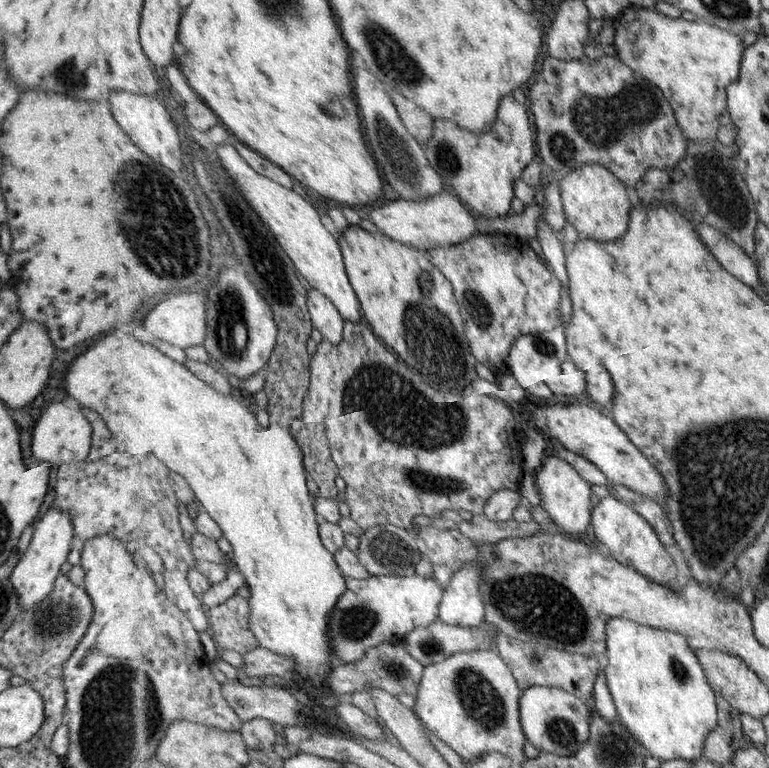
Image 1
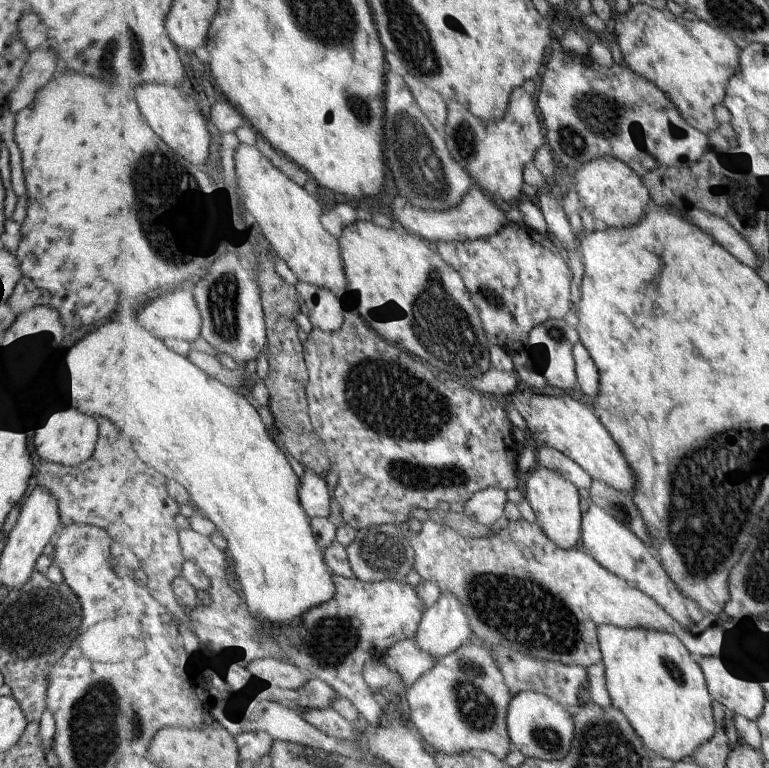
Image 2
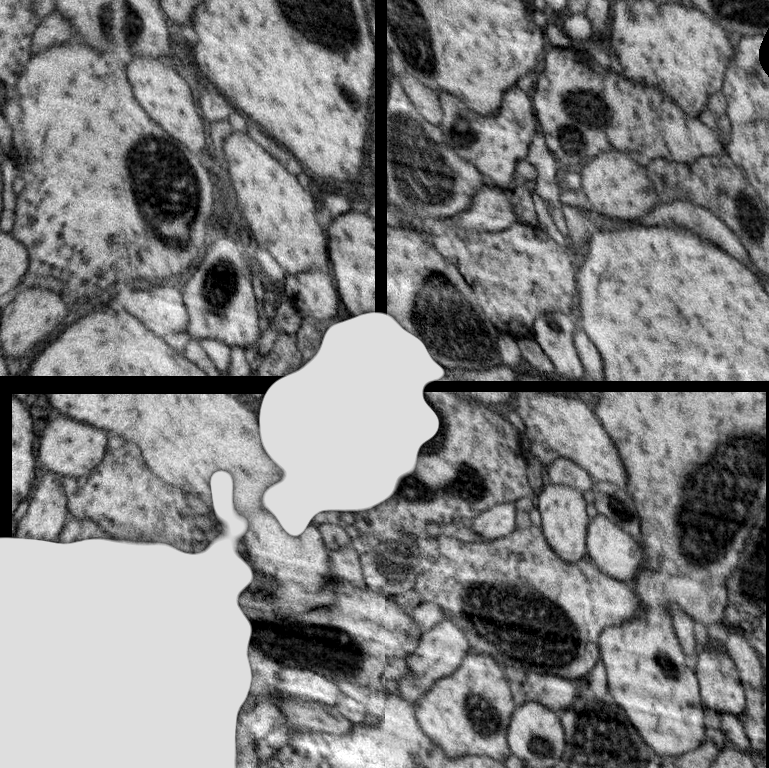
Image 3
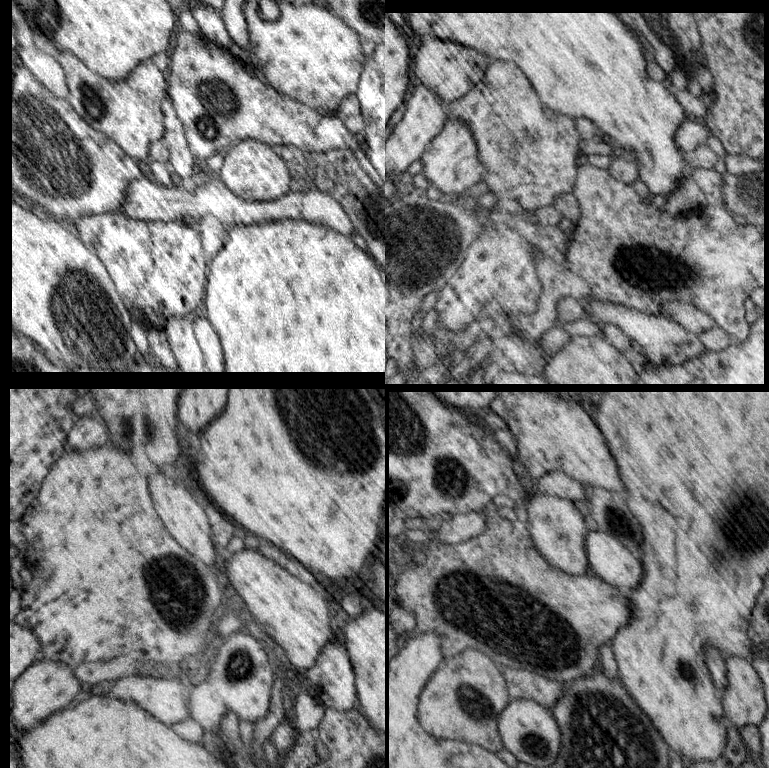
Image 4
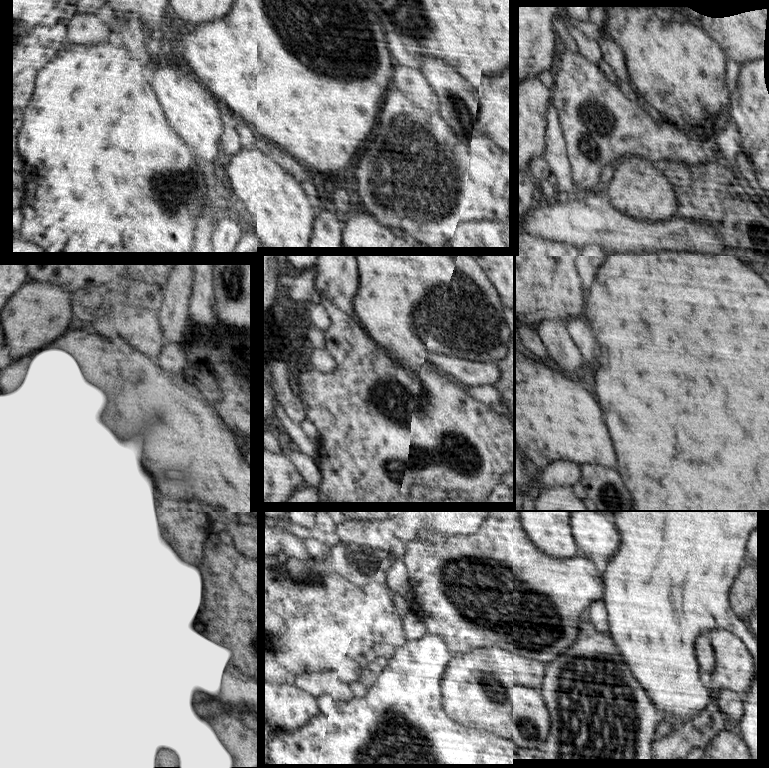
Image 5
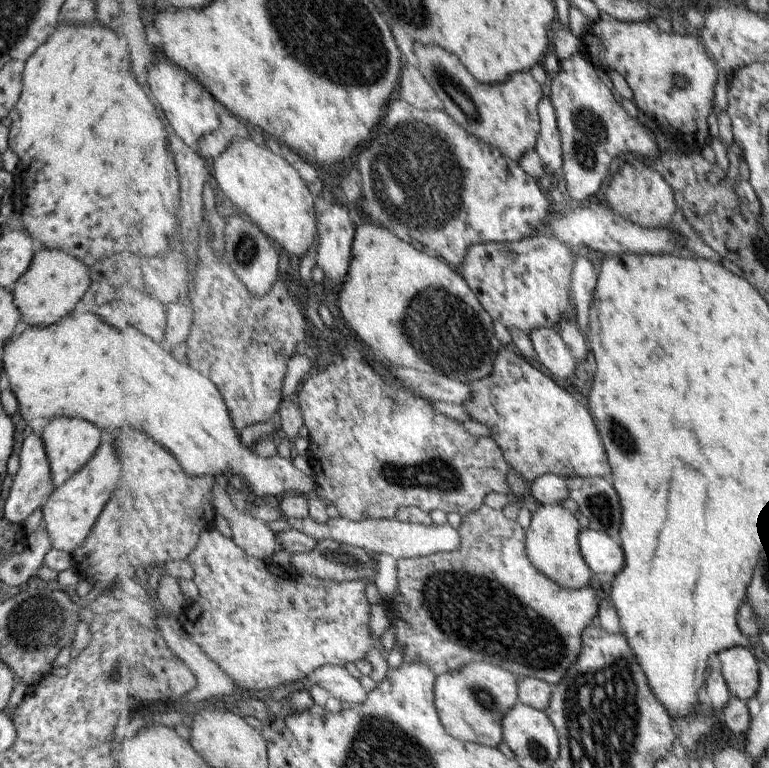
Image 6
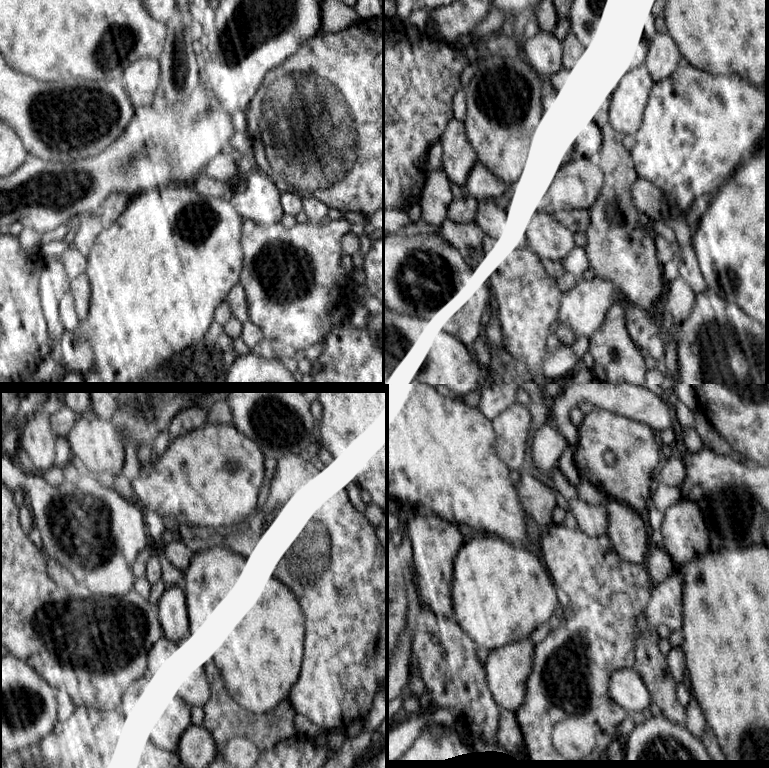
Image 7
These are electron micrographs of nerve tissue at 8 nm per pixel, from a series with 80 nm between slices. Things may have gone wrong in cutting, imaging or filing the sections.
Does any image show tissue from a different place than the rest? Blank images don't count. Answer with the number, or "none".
7

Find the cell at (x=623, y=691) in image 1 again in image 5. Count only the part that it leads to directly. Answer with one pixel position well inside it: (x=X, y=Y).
(x=697, y=375)

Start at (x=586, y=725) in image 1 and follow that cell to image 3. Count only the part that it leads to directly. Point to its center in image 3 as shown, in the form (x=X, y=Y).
(x=537, y=736)

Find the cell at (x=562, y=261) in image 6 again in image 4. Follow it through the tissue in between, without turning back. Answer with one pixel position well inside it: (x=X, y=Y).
(x=159, y=269)

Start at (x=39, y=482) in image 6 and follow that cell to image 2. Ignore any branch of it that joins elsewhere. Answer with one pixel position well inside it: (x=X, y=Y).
(x=38, y=519)

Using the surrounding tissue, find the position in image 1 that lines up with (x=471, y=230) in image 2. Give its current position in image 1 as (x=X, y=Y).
(x=460, y=239)

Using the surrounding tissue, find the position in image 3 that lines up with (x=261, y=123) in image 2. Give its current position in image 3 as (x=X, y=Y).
(x=252, y=108)

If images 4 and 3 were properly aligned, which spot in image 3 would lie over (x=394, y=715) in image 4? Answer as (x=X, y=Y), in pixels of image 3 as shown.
(x=401, y=717)

